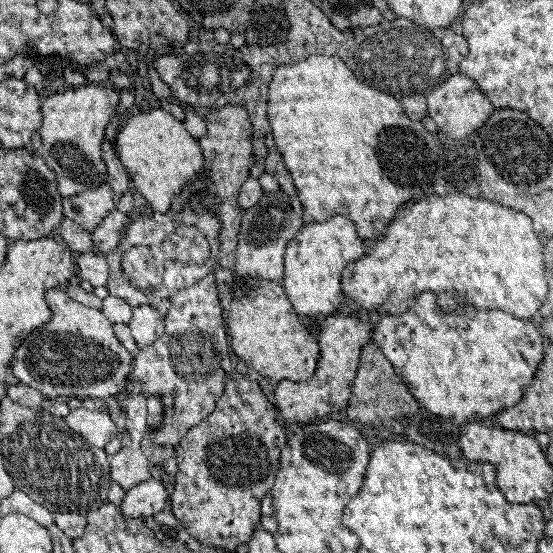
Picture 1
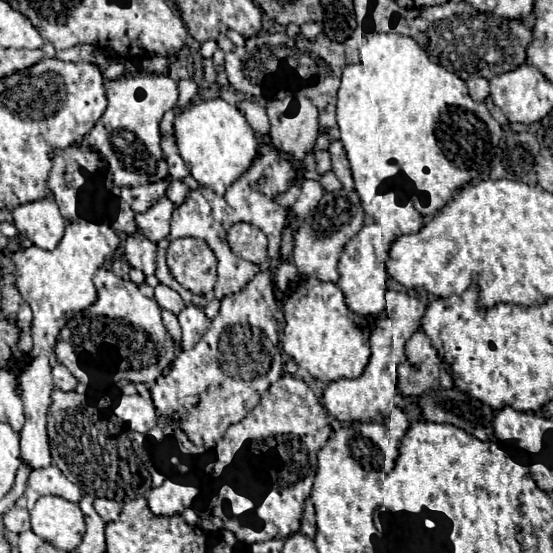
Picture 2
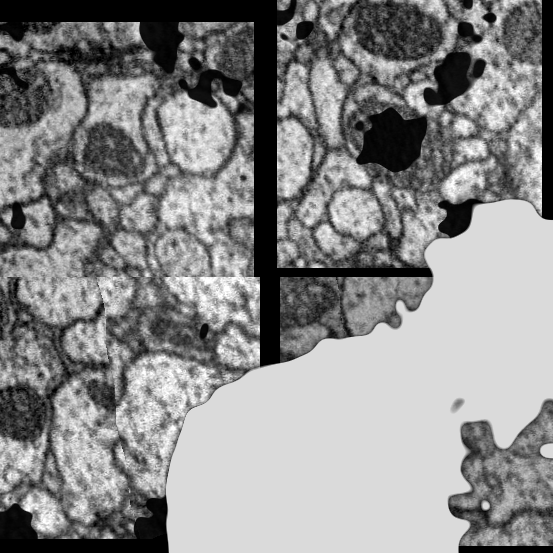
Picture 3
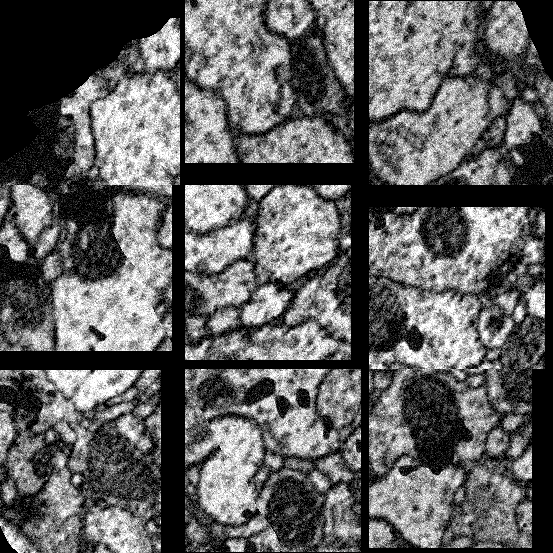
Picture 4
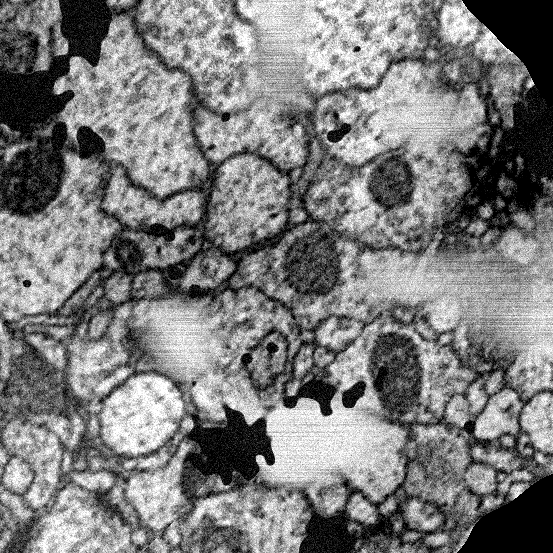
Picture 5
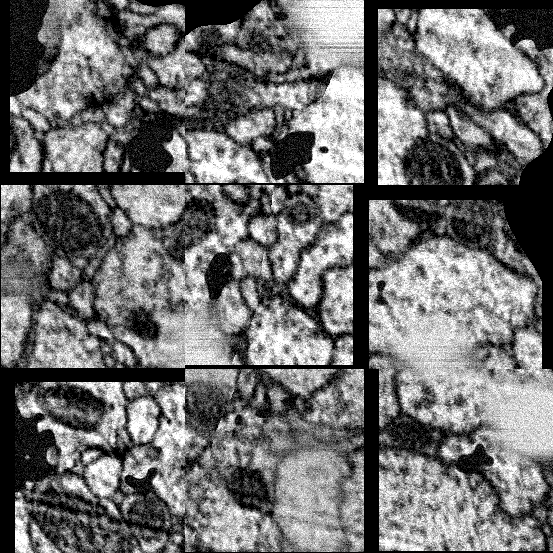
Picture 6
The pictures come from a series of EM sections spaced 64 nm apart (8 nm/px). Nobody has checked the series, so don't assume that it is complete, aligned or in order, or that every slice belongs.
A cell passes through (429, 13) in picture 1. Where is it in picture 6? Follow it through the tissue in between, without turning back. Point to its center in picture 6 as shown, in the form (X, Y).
(461, 39)

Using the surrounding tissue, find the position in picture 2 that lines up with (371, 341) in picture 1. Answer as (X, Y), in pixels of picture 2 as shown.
(420, 320)

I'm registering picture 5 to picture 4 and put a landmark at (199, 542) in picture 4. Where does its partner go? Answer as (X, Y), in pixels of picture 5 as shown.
(96, 466)

